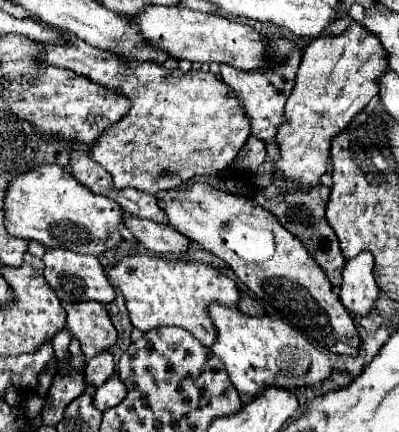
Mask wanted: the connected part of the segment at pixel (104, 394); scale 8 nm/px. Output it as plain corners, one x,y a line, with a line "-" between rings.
114,375
104,385
96,387
96,391
94,391
94,405
100,411
106,411
110,407
116,407
126,397
126,393
128,393
126,385

